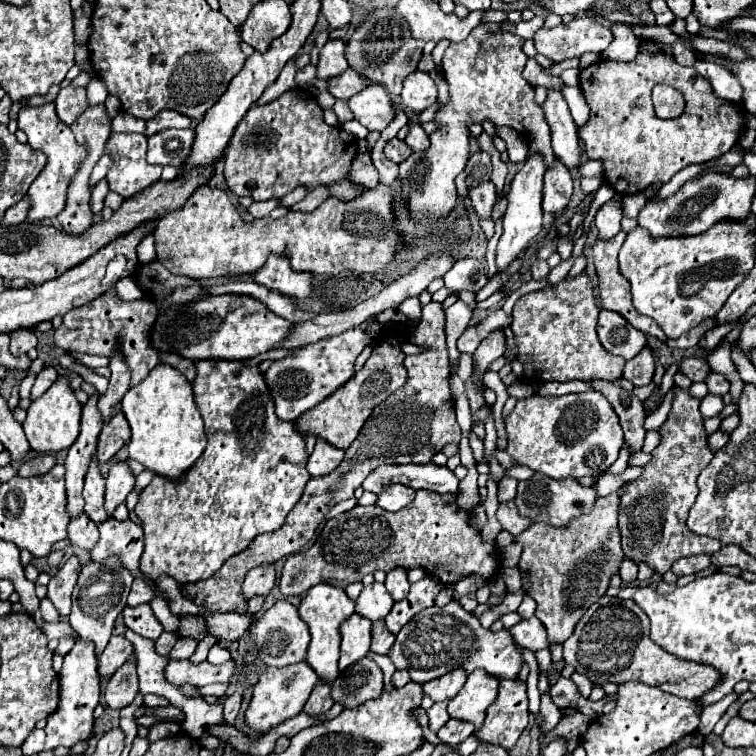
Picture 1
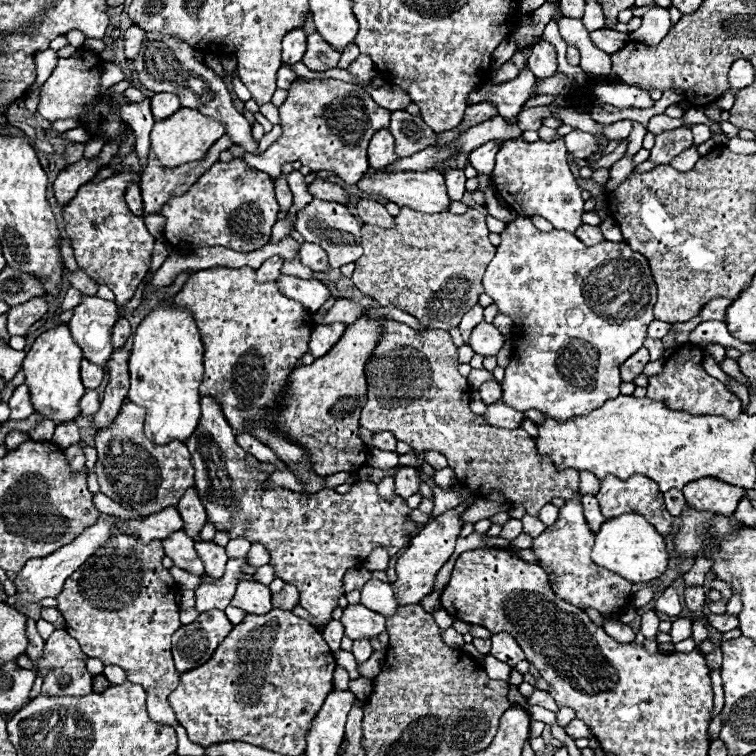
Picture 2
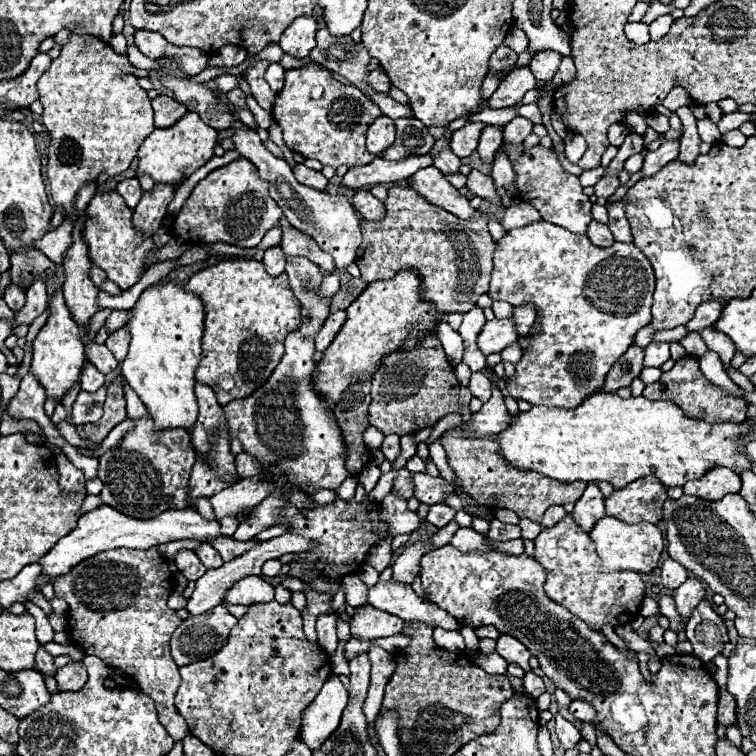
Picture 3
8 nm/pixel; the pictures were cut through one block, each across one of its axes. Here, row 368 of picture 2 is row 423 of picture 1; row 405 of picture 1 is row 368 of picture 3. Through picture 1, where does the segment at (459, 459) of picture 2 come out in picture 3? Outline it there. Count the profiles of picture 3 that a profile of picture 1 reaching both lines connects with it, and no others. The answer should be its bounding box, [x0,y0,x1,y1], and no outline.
[368,336,472,434]

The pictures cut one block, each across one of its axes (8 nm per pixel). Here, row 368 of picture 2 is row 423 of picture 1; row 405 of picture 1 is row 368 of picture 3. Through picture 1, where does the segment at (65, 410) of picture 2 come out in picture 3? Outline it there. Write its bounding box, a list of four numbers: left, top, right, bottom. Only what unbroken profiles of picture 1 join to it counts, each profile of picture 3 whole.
[32,290,84,398]

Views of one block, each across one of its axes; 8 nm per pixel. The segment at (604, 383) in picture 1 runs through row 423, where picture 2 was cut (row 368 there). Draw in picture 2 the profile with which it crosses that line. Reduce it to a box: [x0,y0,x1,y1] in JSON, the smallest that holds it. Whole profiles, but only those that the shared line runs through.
[620,346,648,382]

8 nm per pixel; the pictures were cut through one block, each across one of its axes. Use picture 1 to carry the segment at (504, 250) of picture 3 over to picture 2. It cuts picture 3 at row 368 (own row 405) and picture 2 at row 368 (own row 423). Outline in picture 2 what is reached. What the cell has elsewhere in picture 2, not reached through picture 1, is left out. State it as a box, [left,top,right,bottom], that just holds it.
[482,216,656,420]

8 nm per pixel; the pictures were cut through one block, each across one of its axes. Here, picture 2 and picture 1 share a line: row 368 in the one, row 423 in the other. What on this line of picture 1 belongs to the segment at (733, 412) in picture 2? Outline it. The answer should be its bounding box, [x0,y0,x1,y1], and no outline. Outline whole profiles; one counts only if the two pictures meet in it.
[618,386,722,574]

